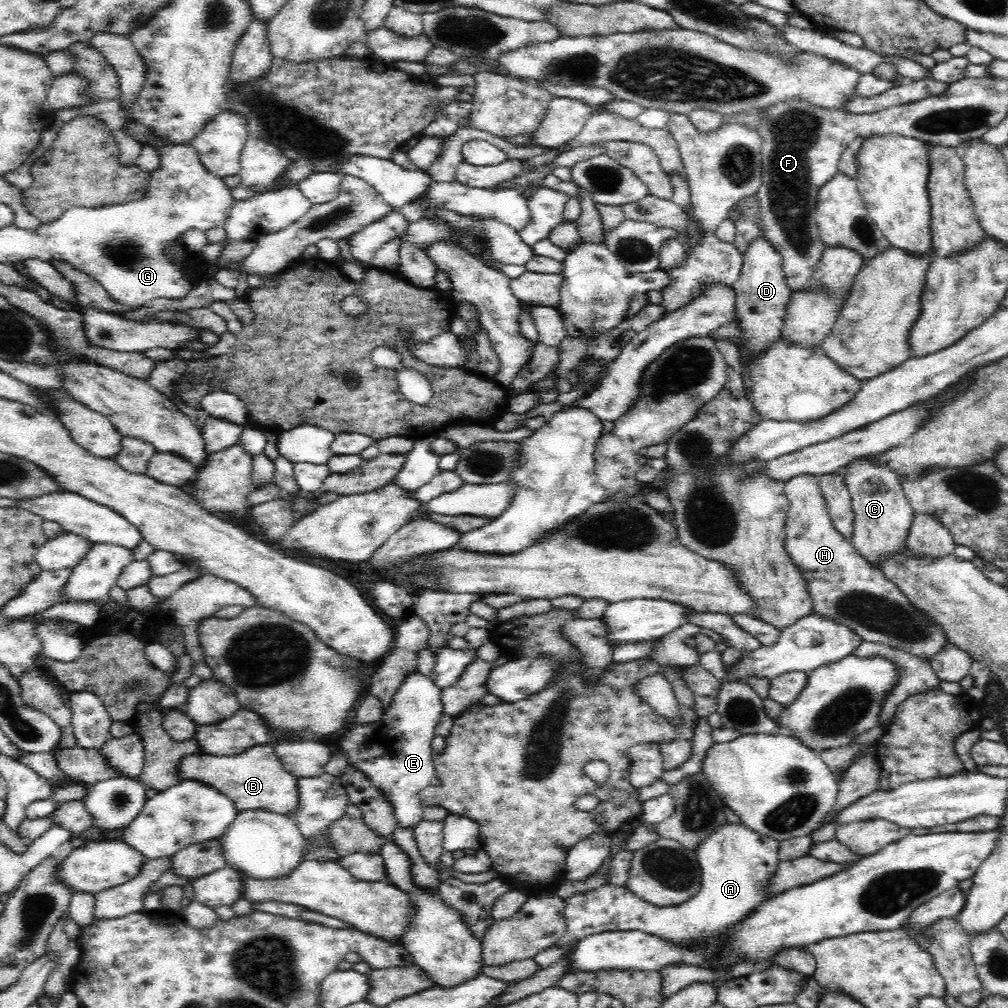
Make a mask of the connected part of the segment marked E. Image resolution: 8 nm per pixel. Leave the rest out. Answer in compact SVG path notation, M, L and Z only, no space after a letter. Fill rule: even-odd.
M416 668L404 678L380 722L360 724L339 740L339 750L346 755L348 765L362 771L372 786L385 794L395 811L398 828L416 828L422 822L420 792L437 782L432 739L445 714L441 695L442 689Z

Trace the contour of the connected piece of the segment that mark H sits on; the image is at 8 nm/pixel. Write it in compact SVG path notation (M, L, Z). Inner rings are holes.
M802 474L794 476L784 485L784 494L787 496L789 506L785 524L784 546L793 565L805 580L810 598L812 599L813 612L826 616L830 620L848 626L856 635L868 642L888 644L900 650L908 651L918 657L930 660L937 652L948 643L943 630L927 619L909 600L902 591L888 580L886 575L871 562L868 562L851 543L844 538L832 524L828 512L828 505L820 486L818 476Z

